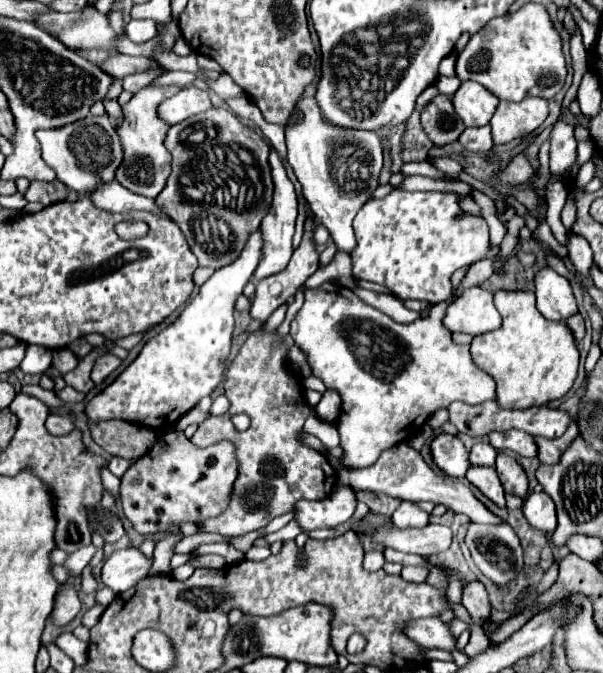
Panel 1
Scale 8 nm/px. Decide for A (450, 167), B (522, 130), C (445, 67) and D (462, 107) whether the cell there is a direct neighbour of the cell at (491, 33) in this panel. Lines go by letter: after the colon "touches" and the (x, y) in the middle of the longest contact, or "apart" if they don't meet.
A: apart
B: touches (524, 98)
C: touches (454, 65)
D: touches (484, 87)

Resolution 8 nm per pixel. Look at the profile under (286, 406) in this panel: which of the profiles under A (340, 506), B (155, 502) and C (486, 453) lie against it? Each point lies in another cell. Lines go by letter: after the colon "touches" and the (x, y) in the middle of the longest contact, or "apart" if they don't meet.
A: touches (313, 500)
B: touches (233, 479)
C: apart

